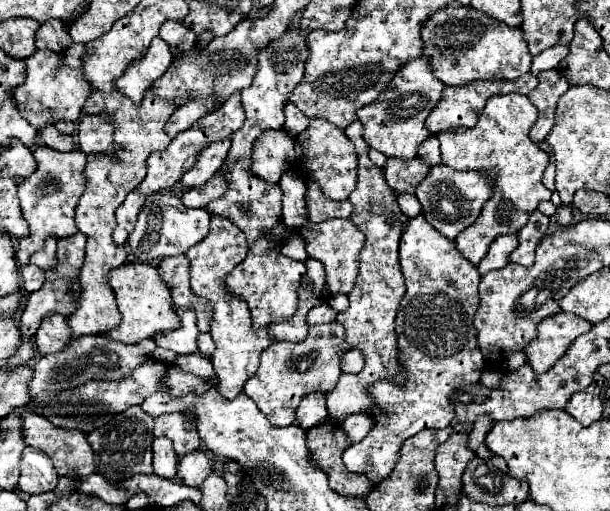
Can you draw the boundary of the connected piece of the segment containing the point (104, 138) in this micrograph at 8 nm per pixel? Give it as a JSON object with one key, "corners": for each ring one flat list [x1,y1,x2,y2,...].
{"corners":[[84,115,78,121,80,151,114,157,114,125,108,115]]}

